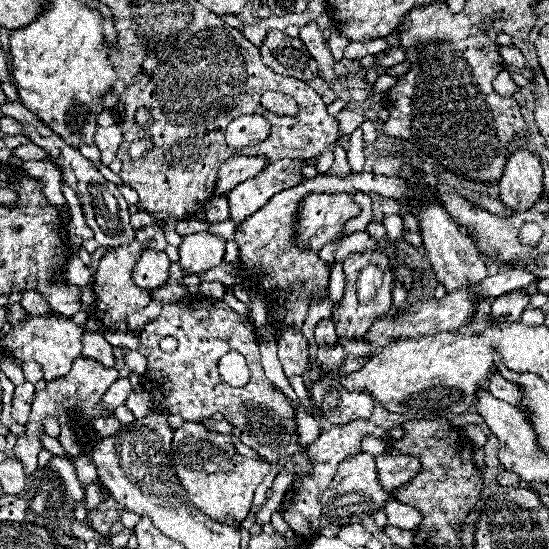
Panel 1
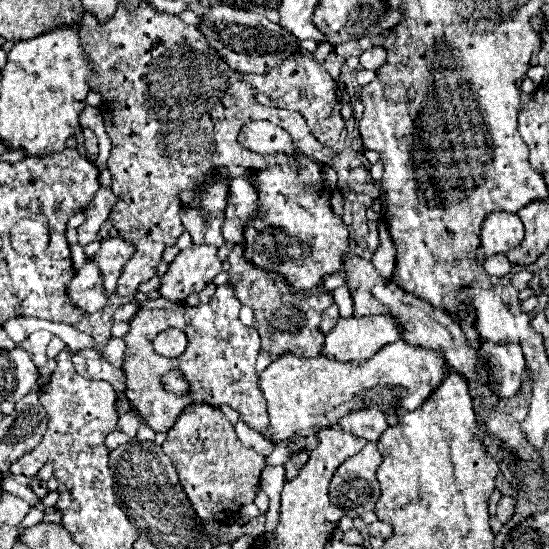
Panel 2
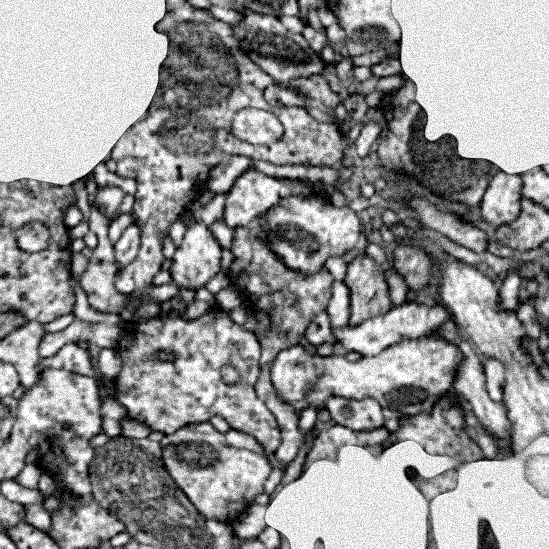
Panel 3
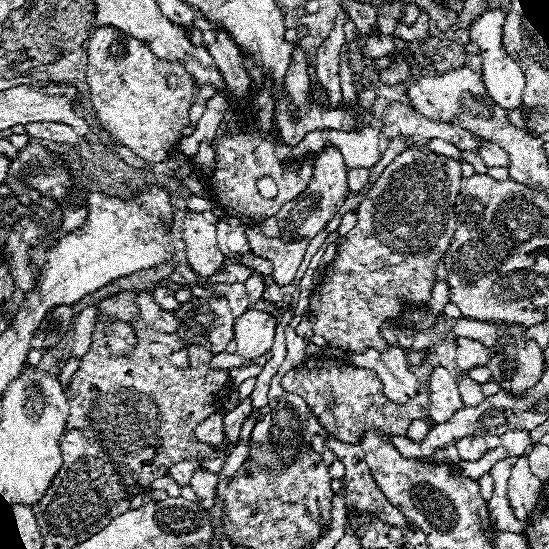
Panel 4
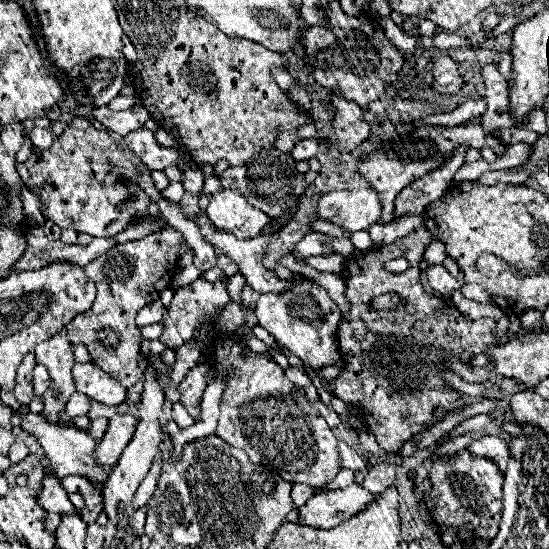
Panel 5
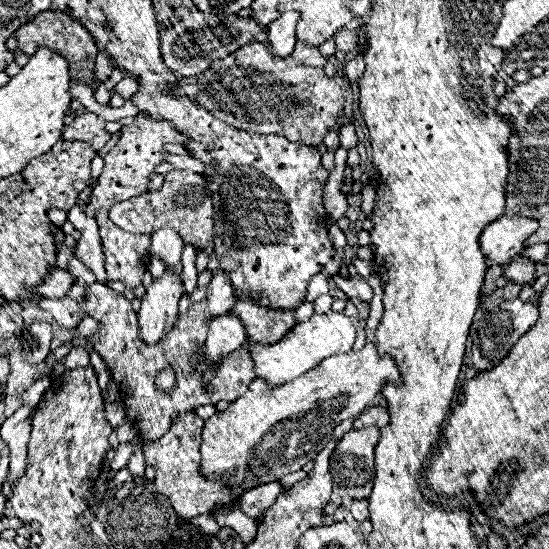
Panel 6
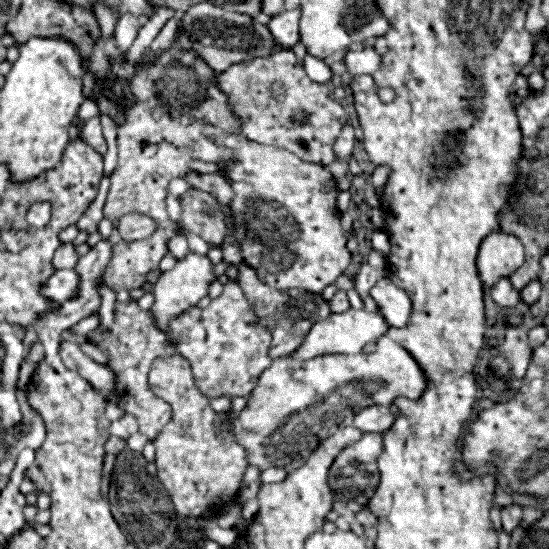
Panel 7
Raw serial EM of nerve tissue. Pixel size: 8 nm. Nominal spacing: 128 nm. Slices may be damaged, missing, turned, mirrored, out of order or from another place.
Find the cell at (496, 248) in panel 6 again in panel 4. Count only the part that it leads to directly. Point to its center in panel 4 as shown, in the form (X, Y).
(25, 103)

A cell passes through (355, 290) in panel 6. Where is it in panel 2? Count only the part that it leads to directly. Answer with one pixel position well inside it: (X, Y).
(424, 326)

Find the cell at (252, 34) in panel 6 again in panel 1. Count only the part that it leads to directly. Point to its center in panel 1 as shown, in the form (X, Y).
(284, 55)

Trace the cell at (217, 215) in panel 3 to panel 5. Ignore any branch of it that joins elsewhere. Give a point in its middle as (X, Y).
(269, 182)

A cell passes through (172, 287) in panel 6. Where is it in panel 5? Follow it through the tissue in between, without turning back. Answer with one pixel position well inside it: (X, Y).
(228, 211)

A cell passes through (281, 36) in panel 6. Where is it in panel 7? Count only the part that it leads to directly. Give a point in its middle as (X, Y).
(284, 28)

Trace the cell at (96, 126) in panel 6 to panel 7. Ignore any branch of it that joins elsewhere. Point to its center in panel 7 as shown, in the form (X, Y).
(91, 133)

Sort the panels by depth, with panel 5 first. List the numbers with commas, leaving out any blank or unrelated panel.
5, 4, 1, 3, 2, 7, 6

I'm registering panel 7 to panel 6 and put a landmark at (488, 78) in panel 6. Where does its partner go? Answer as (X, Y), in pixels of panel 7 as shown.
(495, 89)

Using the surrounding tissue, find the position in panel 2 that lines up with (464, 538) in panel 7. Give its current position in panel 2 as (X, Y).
(464, 548)

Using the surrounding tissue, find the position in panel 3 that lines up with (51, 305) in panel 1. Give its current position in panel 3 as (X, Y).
(34, 312)

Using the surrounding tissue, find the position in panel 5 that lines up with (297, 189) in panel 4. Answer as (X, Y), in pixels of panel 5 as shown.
(343, 332)

